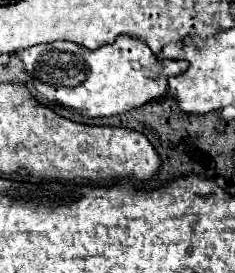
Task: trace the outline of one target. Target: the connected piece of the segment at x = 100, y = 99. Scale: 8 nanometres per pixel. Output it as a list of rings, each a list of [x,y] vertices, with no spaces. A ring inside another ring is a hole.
[[[118,36],[112,44],[104,44],[98,50],[86,50],[74,42],[52,42],[26,48],[20,52],[26,74],[36,82],[36,90],[52,104],[60,104],[68,110],[76,110],[84,116],[116,116],[132,108],[138,108],[150,100],[162,98],[166,92],[166,80],[182,74],[188,64],[184,60],[158,60],[156,54],[138,38]]]

